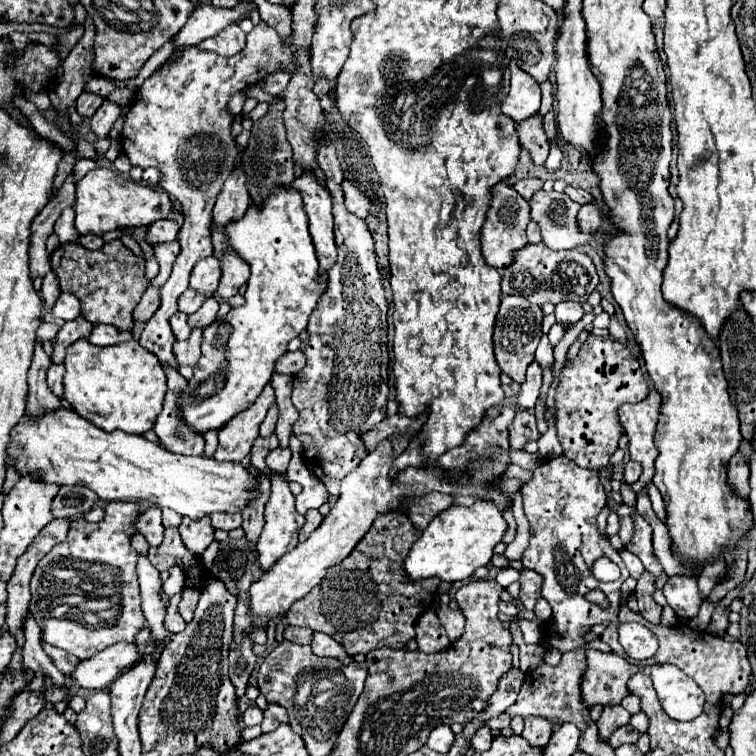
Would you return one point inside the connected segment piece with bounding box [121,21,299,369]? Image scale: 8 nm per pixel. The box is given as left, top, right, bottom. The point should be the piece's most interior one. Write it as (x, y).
(179, 123)

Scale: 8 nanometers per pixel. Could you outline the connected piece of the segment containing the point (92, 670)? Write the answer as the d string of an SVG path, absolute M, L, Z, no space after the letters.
M117 643L109 649L95 653L89 659L79 661L79 665L71 673L71 677L83 689L91 689L91 691L107 689L111 685L111 681L115 681L115 677L119 677L125 669L135 665L139 659L141 657L139 657L135 645Z

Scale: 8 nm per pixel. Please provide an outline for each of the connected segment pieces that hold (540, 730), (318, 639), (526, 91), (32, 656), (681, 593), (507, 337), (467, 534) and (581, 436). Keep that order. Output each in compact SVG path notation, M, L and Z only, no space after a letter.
M527 717L525 719L525 729L523 729L523 737L535 745L535 747L545 747L549 743L551 737L551 725L547 719L541 717Z
M319 631L313 633L311 649L317 657L337 657L341 663L351 663L353 661L345 653L345 649L341 649L341 645L337 645L337 641L333 641L333 637L327 637L325 633L319 633Z
M515 61L509 63L509 69L511 69L511 91L501 105L501 111L515 123L519 123L525 117L531 117L533 113L539 111L541 91L539 83L523 69L519 69Z
M27 615L25 619L25 645L23 645L23 663L25 669L33 669L33 671L41 671L45 675L45 679L49 679L51 683L59 685L61 689L67 691L65 703L69 705L71 701L71 693L65 687L67 685L67 677L53 665L53 661L47 657L47 653L41 647L41 629L37 625L37 621Z
M685 575L669 577L663 587L663 595L679 617L693 619L697 615L701 597L699 597L697 579L693 575L691 577L685 577Z
M503 297L501 299L501 309L497 313L497 325L495 325L495 335L493 335L495 357L497 357L501 371L513 377L515 383L525 381L525 369L535 359L535 349L543 335L541 321L543 321L541 307L525 301L525 297Z
M479 499L471 507L451 505L441 511L423 535L415 541L409 557L405 559L405 569L409 579L425 579L437 575L443 581L467 581L475 569L487 565L493 557L493 547L503 539L507 523L503 513L491 499Z
M589 335L577 359L561 373L557 387L557 435L563 453L585 469L601 469L609 463L611 453L623 427L617 417L621 403L637 403L649 393L649 383L641 371L639 359L615 337Z

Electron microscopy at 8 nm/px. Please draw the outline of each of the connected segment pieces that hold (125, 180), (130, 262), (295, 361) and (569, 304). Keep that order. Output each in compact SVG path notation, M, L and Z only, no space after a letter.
M95 169L89 171L77 183L77 199L75 199L75 229L79 235L103 235L107 231L115 231L119 227L139 227L149 225L157 219L165 219L171 211L171 199L165 191L157 191L153 187L135 183L133 179L115 173L111 169Z
M119 239L107 241L97 251L85 249L79 243L63 243L51 253L51 267L59 279L61 291L73 293L81 301L81 315L87 321L109 323L121 331L133 327L133 309L149 285L143 259Z
M293 351L293 353L285 353L275 361L275 371L283 375L295 375L299 369L303 369L303 365L305 365L305 353Z
M559 301L555 305L555 317L559 323L577 323L583 317L583 309L575 301Z

